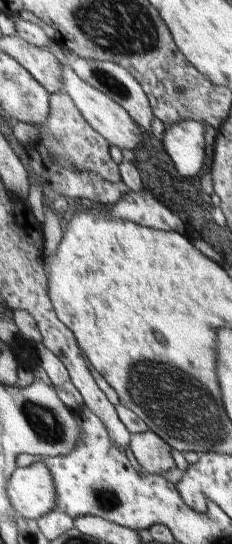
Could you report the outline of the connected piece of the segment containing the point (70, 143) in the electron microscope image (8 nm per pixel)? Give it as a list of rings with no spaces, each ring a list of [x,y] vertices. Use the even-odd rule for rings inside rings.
[[[61,91],[50,95],[50,113],[47,121],[35,127],[43,136],[43,140],[36,142],[37,145],[45,146],[53,157],[55,155],[67,156],[79,169],[95,171],[103,179],[113,183],[122,181],[120,167],[110,156],[110,143],[89,125],[67,92]]]

